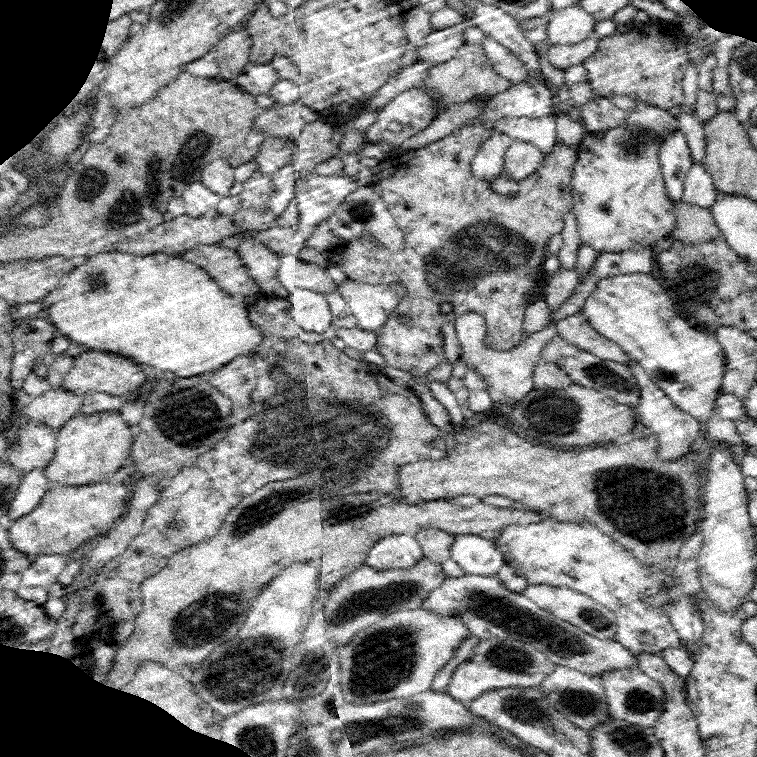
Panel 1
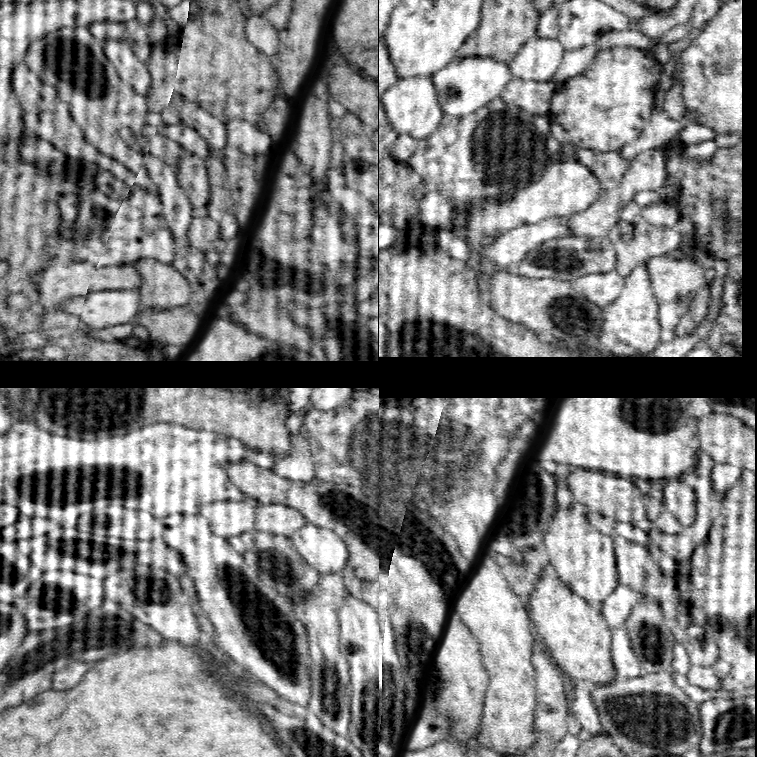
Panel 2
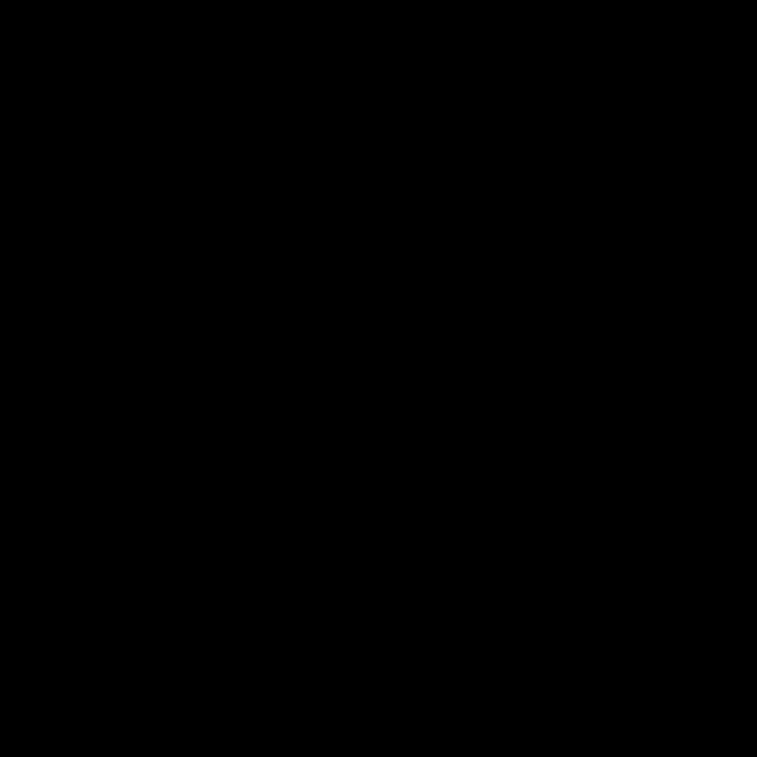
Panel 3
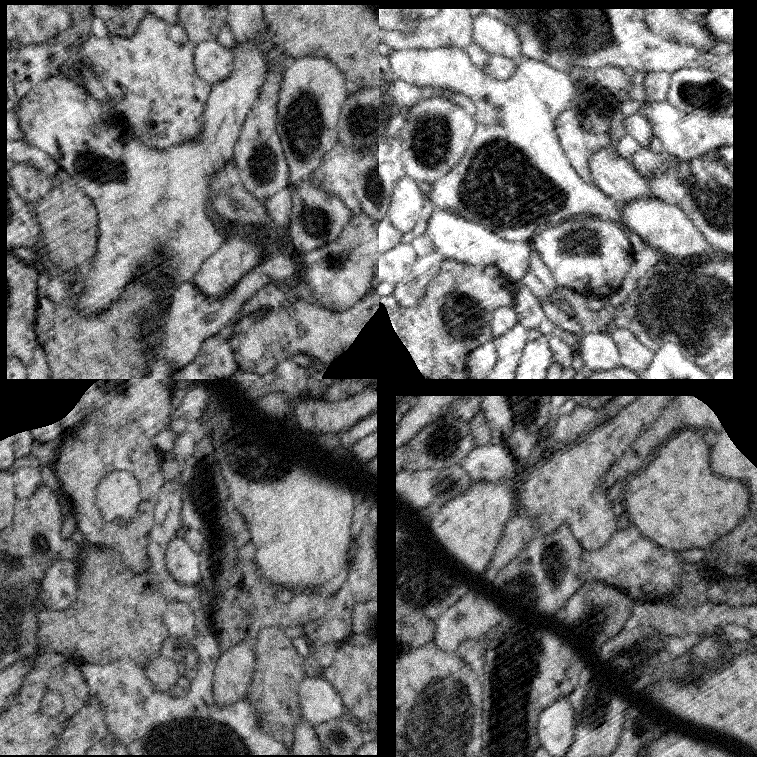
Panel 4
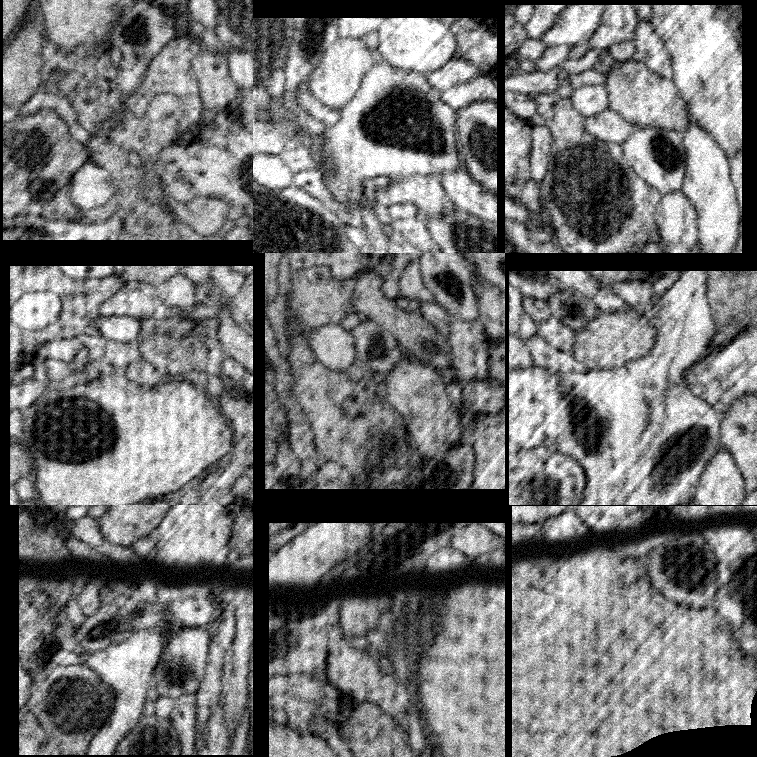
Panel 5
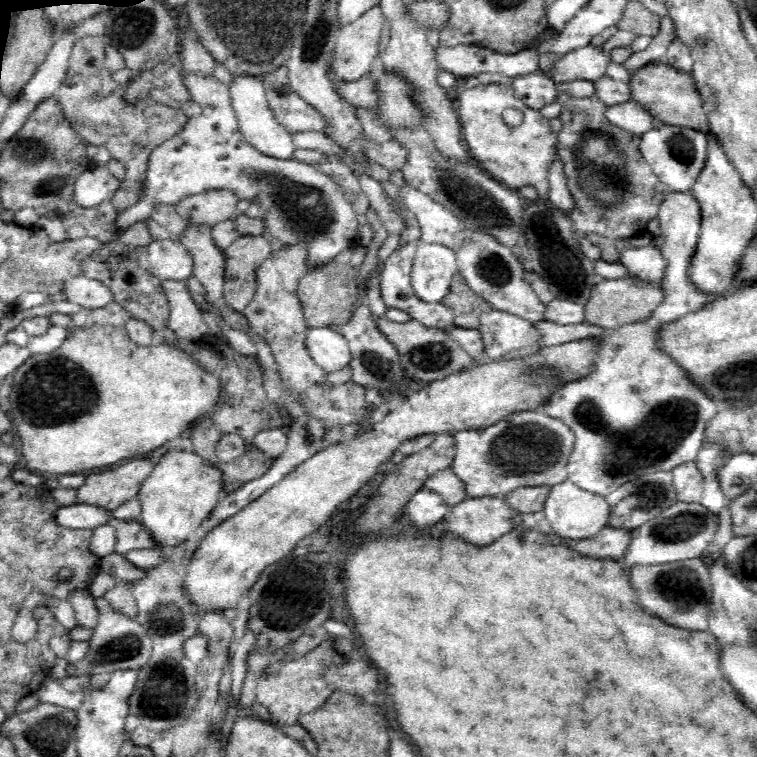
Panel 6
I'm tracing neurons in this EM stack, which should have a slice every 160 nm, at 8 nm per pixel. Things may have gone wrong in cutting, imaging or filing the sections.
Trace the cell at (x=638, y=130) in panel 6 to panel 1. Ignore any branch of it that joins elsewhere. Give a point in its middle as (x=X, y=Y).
(x=692, y=226)

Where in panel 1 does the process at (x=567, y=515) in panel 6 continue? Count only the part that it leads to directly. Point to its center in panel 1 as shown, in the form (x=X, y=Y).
(x=477, y=556)

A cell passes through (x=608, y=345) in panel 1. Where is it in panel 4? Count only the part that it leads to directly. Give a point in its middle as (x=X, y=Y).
(x=616, y=176)

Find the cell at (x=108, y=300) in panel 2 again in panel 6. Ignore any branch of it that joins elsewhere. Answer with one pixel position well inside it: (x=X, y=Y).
(x=328, y=349)

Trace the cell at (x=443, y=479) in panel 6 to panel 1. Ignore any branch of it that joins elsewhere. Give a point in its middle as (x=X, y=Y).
(x=434, y=544)

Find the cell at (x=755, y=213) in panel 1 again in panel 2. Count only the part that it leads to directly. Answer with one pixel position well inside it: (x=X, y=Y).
(x=465, y=87)

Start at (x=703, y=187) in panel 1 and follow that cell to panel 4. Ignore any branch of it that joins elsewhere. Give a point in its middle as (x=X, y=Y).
(x=599, y=351)

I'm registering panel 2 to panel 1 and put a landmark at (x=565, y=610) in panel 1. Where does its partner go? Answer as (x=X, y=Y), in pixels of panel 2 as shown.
(x=125, y=525)

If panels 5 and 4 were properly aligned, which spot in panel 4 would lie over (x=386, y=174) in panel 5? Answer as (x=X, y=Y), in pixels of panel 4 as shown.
(x=552, y=138)

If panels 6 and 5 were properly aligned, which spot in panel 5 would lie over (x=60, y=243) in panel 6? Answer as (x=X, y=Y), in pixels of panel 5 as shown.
(x=70, y=273)

